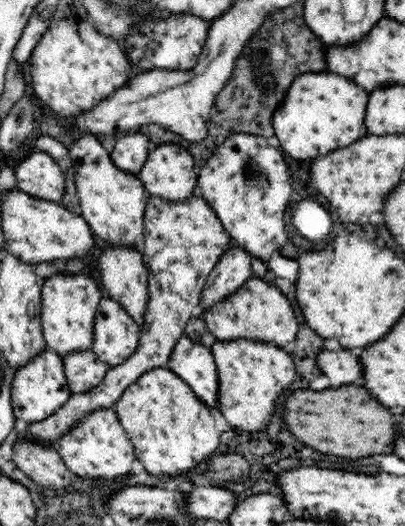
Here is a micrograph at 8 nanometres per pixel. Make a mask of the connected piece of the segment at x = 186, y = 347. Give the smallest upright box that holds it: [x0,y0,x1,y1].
[166,334,218,408]

